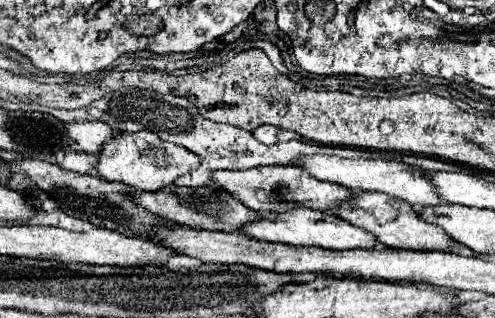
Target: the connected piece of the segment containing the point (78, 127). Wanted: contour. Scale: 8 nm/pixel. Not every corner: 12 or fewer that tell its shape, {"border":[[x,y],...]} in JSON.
{"border":[[102,121],[68,125],[70,147],[98,155],[114,137]]}

